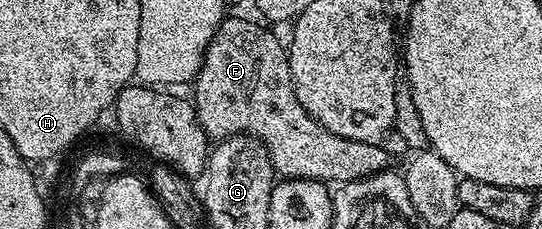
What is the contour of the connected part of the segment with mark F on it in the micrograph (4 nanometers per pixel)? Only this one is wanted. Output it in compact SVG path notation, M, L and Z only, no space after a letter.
M241 16L224 17L213 40L207 45L203 63L193 79L193 85L195 115L199 117L201 128L208 139L222 140L236 134L251 135L263 142L271 157L272 168L276 175L284 179L313 178L324 184L342 184L380 174L392 165L393 156L383 150L382 145L361 140L345 140L345 136L337 136L329 132L329 128L313 120L297 100L295 85L291 82L291 66L284 63L283 54L275 44L275 39L253 26L248 26Z

